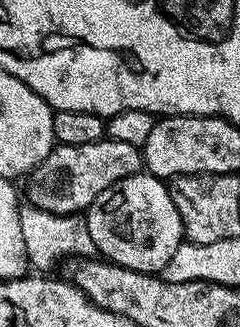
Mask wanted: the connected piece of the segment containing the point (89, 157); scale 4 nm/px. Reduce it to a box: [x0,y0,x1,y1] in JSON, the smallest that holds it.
[25,138,142,216]

